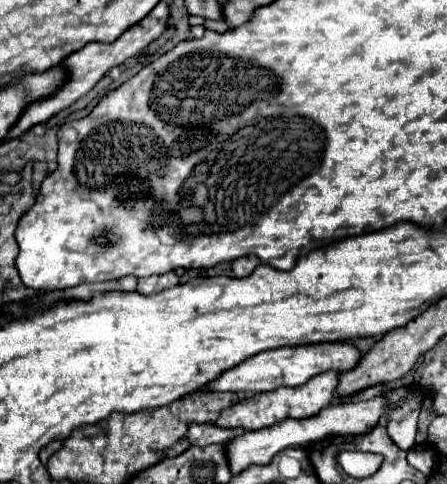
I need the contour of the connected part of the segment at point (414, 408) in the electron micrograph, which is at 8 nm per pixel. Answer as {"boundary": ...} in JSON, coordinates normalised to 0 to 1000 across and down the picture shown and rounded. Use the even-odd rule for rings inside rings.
{"boundary":[[[933,802],[915,806],[915,831],[897,831],[897,839],[884,843],[870,860],[868,897],[897,930],[919,930],[928,917],[942,822],[946,822],[942,806]]]}

